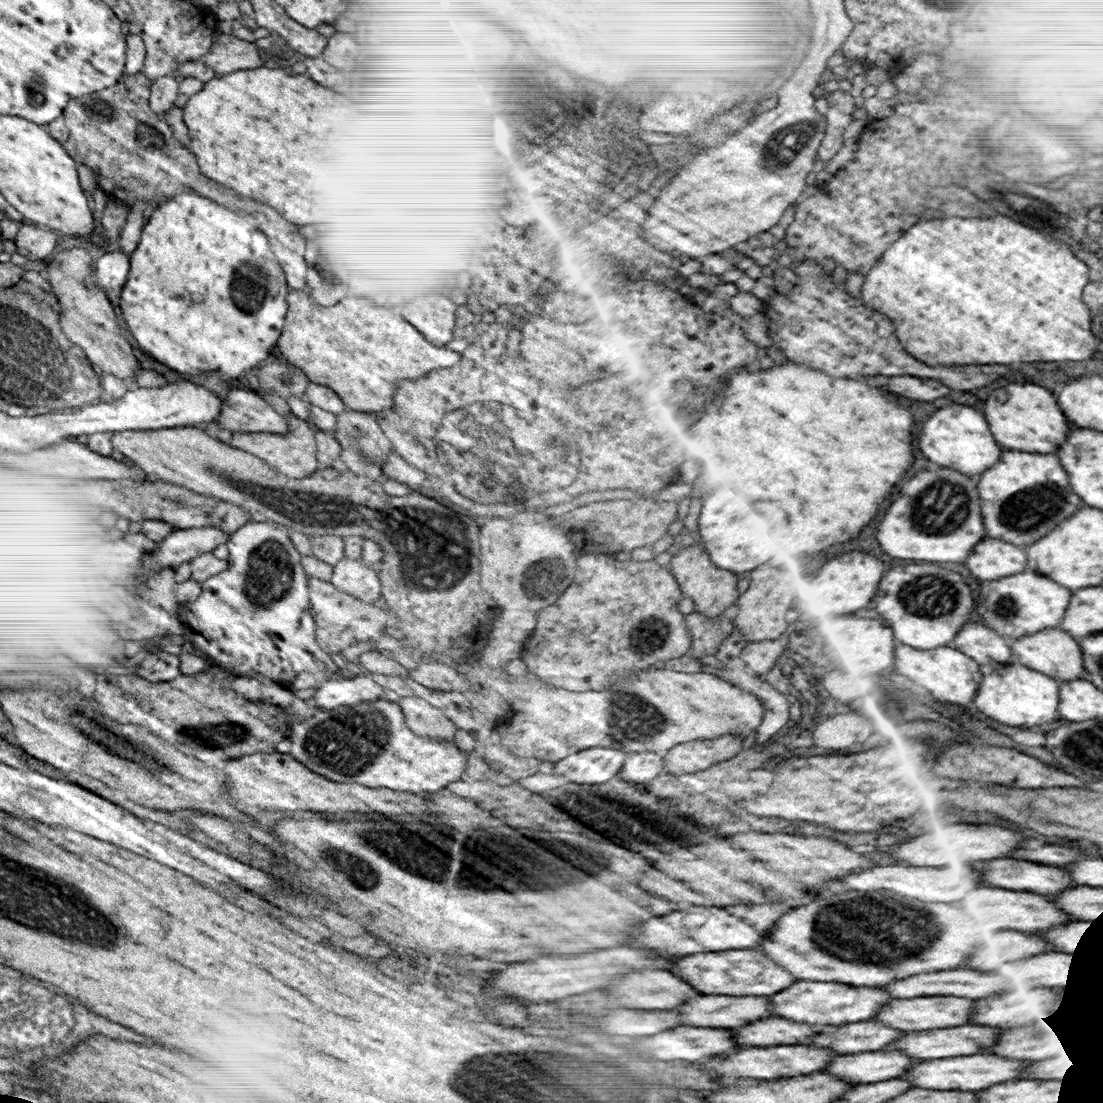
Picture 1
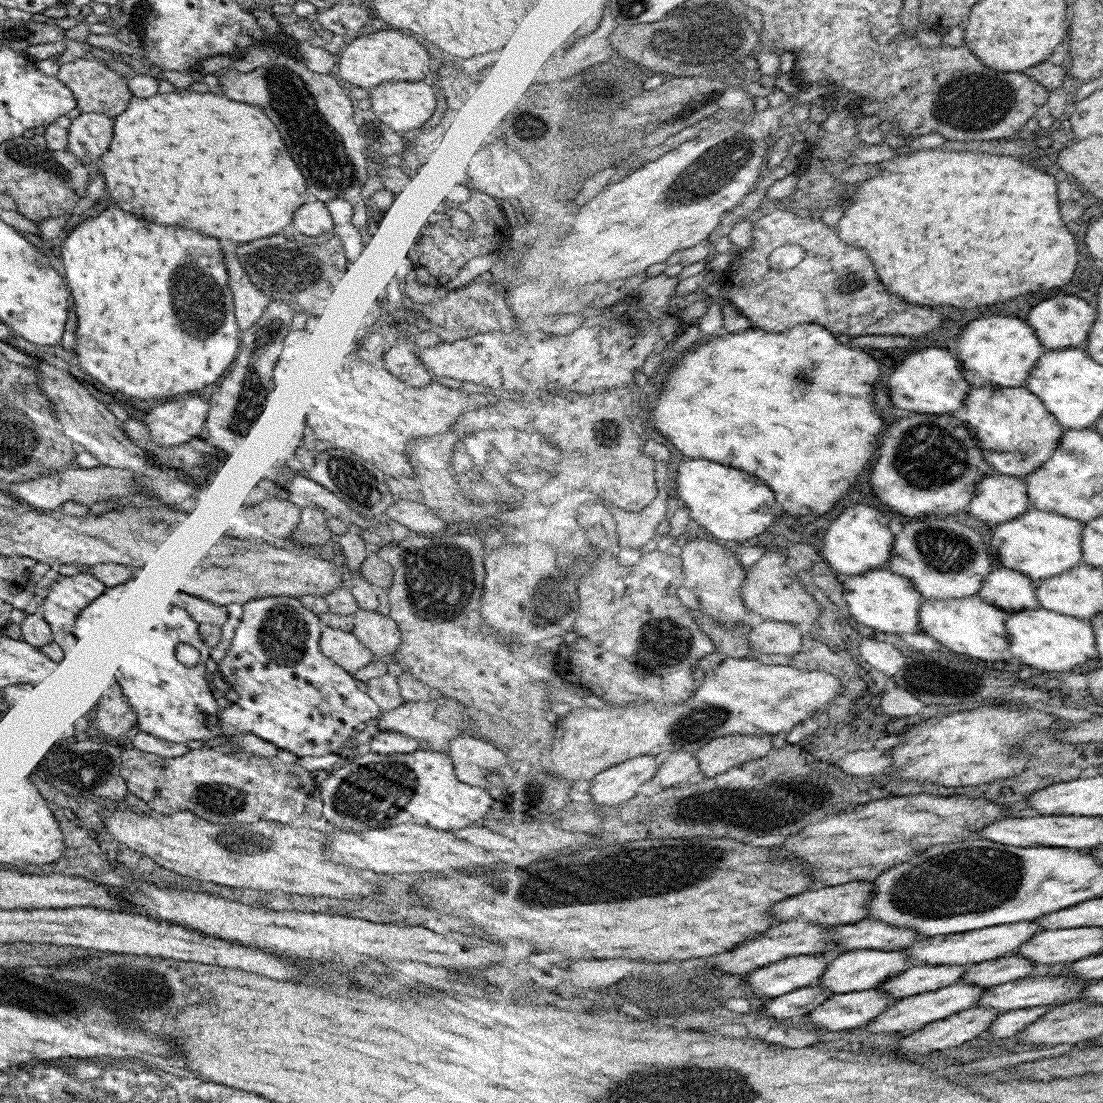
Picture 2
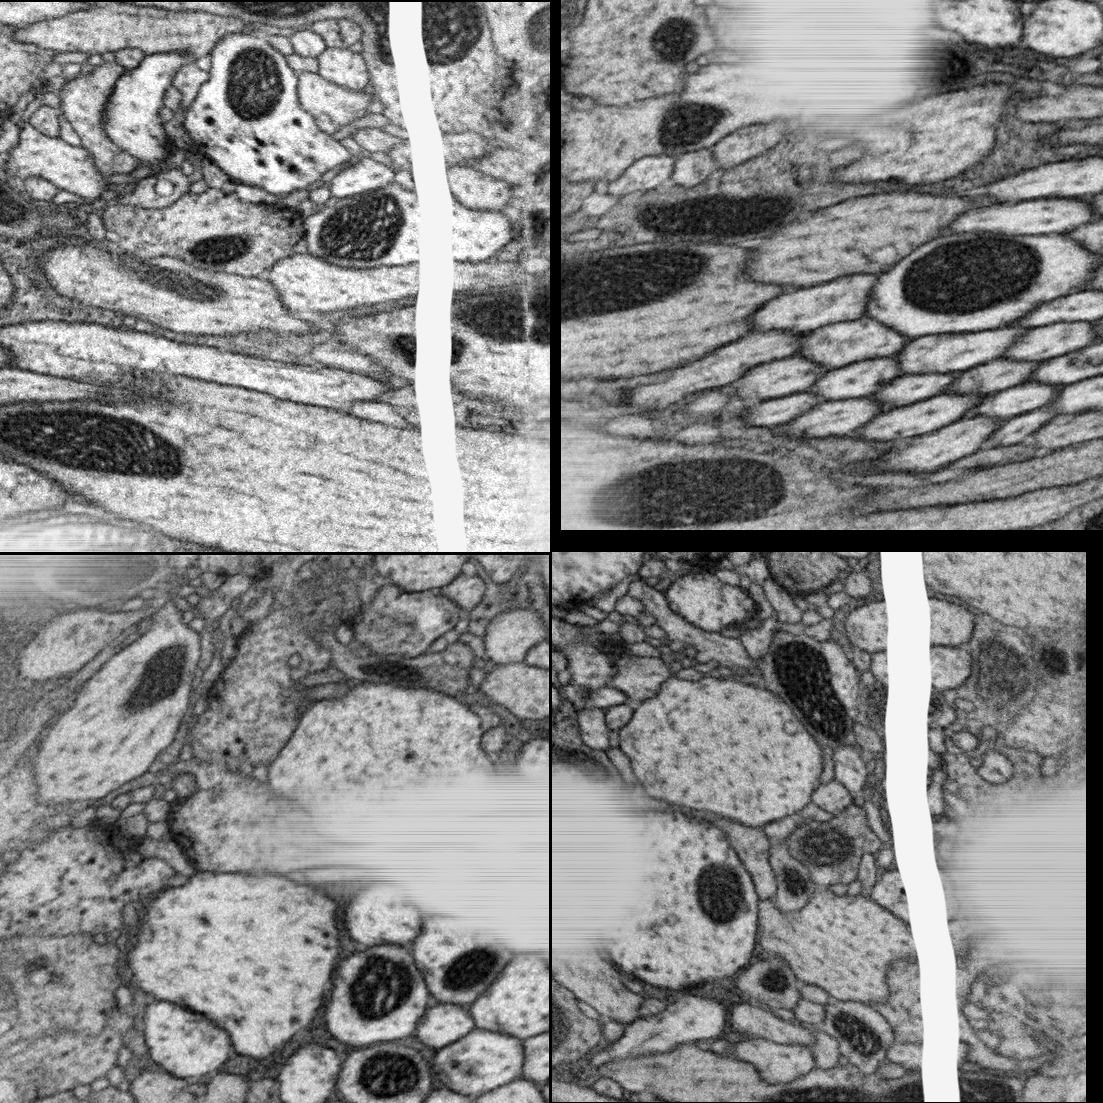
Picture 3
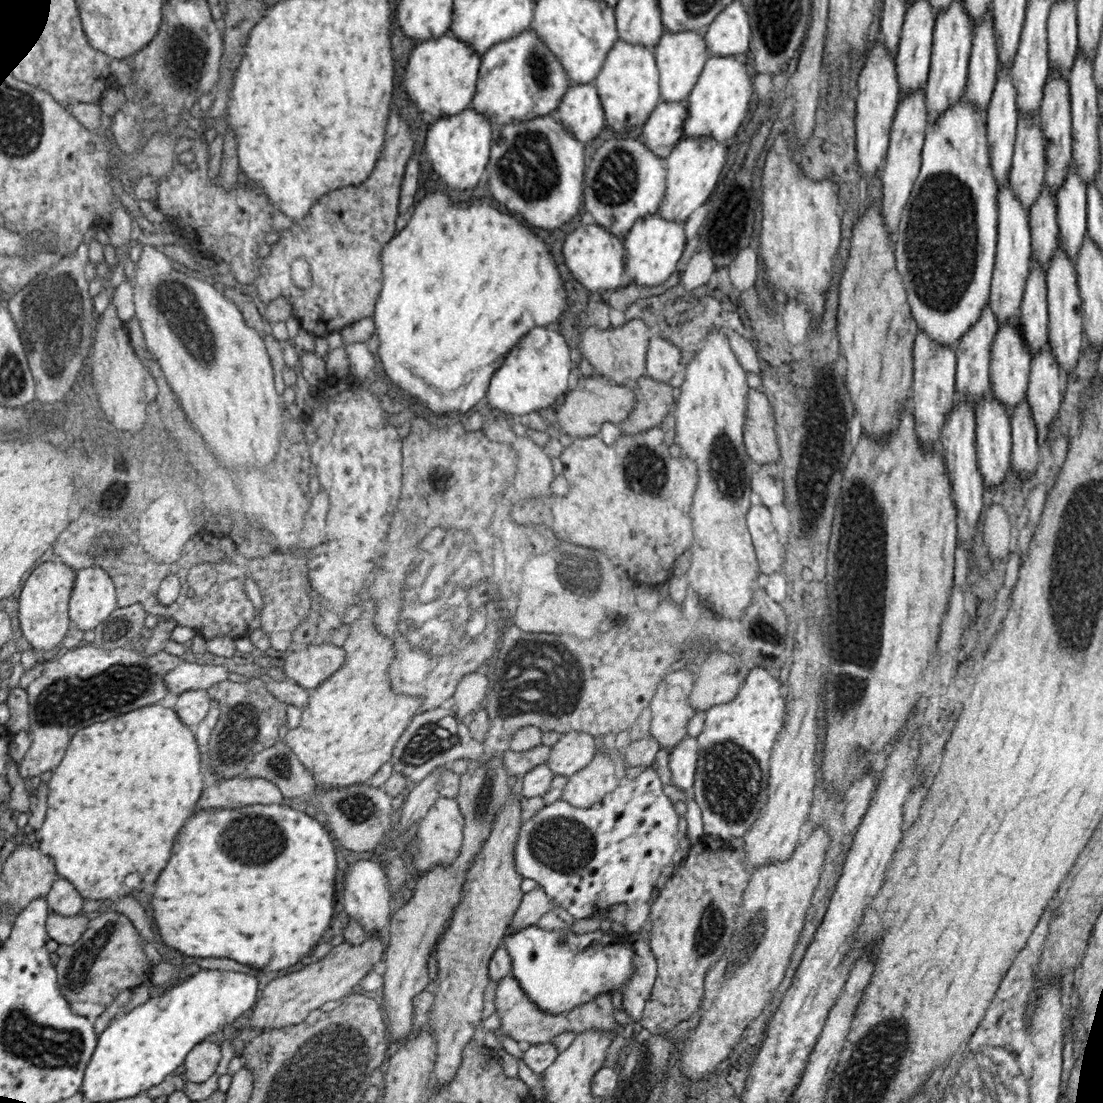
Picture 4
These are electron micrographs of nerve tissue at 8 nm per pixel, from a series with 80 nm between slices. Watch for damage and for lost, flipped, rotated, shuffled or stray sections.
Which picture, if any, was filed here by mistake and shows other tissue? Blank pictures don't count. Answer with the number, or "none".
none

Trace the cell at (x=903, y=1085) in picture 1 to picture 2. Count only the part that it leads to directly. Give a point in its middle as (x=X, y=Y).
(x=1006, y=1026)

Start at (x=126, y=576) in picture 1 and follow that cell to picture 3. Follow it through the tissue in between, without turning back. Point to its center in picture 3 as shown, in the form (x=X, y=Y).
(x=84, y=100)

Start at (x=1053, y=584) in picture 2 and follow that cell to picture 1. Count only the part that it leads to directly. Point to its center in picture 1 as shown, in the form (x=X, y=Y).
(x=1055, y=654)

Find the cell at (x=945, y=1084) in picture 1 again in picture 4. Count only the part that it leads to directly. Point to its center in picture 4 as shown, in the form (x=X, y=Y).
(x=1085, y=113)

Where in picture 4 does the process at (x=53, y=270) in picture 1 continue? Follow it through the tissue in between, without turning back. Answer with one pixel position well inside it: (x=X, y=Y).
(x=290, y=1000)

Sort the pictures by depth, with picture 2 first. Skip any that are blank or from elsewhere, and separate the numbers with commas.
2, 4, 3, 1

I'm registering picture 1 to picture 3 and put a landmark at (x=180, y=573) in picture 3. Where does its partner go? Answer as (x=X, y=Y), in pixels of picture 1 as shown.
(x=819, y=58)

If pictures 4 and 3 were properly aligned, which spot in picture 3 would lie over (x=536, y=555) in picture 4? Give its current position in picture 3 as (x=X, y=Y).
(x=9, y=1091)

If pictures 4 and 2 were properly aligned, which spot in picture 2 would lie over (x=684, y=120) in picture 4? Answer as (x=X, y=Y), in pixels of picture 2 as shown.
(x=1026, y=614)

